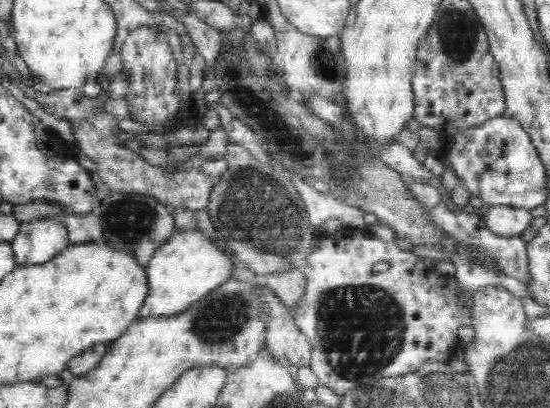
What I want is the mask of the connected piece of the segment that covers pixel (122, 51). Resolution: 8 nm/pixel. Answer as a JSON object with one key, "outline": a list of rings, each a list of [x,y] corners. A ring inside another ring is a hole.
{"outline":[[[139,25],[133,31],[129,31],[127,37],[121,41],[119,47],[119,60],[121,60],[121,72],[125,75],[125,83],[127,83],[127,91],[125,91],[121,100],[125,100],[127,104],[127,115],[131,121],[137,121],[143,127],[149,127],[155,135],[169,135],[187,127],[187,125],[203,126],[201,120],[205,114],[199,113],[195,107],[191,106],[191,98],[188,101],[183,99],[181,91],[179,91],[179,81],[177,81],[177,59],[173,56],[171,45],[167,42],[167,32],[155,25]]]}

